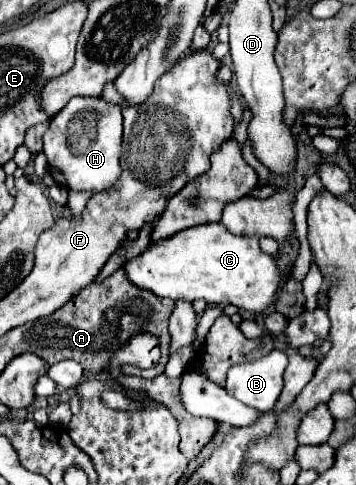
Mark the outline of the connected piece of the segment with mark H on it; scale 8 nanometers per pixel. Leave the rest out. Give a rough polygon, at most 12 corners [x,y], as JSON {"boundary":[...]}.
{"boundary":[[75,97],[43,135],[59,183],[121,173],[121,105]]}

